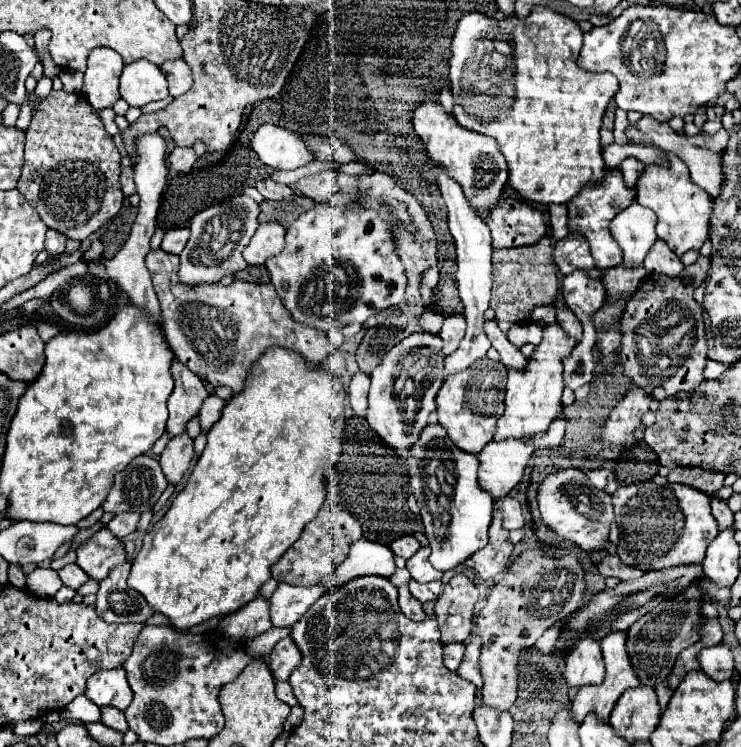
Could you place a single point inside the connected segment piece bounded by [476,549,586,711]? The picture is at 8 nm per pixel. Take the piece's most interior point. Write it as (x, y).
(519, 609)

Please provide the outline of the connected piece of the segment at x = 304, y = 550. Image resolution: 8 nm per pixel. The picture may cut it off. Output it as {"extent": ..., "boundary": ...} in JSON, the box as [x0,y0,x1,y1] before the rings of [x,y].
{"extent":[272,507,364,585],"boundary":[[[322,507],[318,516],[308,523],[300,539],[276,561],[276,565],[272,565],[272,577],[288,585],[316,585],[346,559],[350,545],[362,537],[364,531],[360,531],[360,523],[352,519],[350,511],[340,511],[340,507]]]}

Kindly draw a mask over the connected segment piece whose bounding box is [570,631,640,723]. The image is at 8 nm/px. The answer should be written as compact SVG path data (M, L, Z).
M620 631L620 633L610 633L602 639L602 653L604 653L604 661L606 661L606 679L602 685L598 687L582 687L574 701L572 701L572 717L576 719L576 723L582 723L584 721L584 715L588 713L596 713L600 719L604 719L604 723L610 721L610 713L612 713L612 707L616 705L616 699L620 699L620 695L628 689L628 687L638 687L640 681L630 665L630 659L628 659L628 653L626 653L626 633Z

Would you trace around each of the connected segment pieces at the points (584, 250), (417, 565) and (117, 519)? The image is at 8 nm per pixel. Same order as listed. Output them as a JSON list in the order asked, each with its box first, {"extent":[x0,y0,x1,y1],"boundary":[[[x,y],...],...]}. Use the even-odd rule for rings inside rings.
[{"extent":[554,235,594,275],"boundary":[[[568,235],[566,239],[554,245],[554,263],[562,275],[570,275],[572,271],[590,271],[594,267],[594,259],[590,255],[588,241],[582,235]]]},{"extent":[406,547,442,583],"boundary":[[[422,547],[416,555],[412,555],[412,557],[406,561],[406,569],[410,571],[412,579],[418,581],[418,583],[428,583],[428,581],[442,579],[442,573],[436,571],[436,569],[430,565],[428,555],[430,555],[430,549],[428,549],[428,547]]]},{"extent":[106,513,140,539],"boundary":[[[120,513],[120,515],[114,515],[114,519],[106,525],[106,529],[110,529],[112,535],[116,535],[118,539],[124,539],[136,529],[138,519],[140,519],[138,513]]]}]

